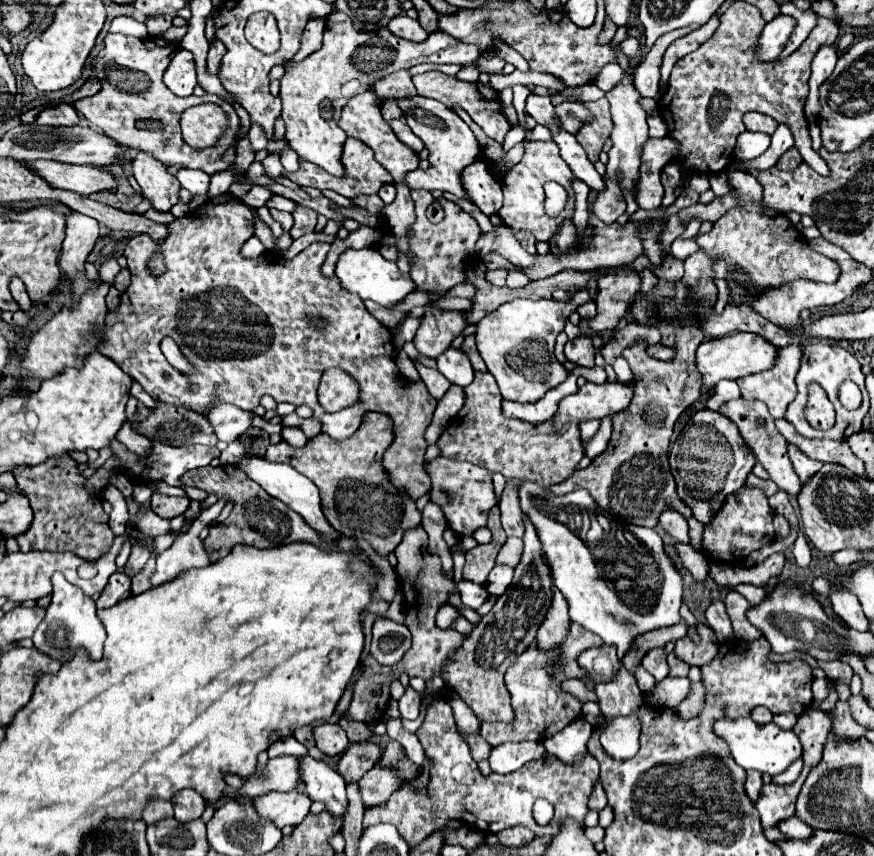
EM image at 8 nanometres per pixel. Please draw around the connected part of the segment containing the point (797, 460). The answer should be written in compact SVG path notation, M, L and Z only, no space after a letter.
M790 447L788 453L790 453L790 459L792 459L792 463L794 463L794 471L796 471L796 475L800 477L802 485L806 485L808 479L814 477L814 475L820 471L820 467L822 467L820 461L808 459L808 457L802 455L800 451L796 451L796 447Z

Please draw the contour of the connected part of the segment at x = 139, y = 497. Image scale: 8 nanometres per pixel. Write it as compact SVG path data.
M136 484L134 485L134 488L133 488L132 497L138 503L143 503L143 502L150 500L152 493L153 491L150 488L150 486L145 485L145 484Z

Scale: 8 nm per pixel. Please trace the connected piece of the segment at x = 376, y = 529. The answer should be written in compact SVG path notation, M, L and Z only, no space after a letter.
M366 413L360 429L344 441L332 441L326 433L312 437L302 449L294 449L286 441L280 441L278 445L268 445L265 458L271 462L288 463L298 473L306 475L320 489L322 511L328 523L346 537L368 541L378 555L386 557L400 545L406 529L420 525L416 501L408 499L402 489L396 489L382 467L382 457L392 441L392 419L384 413Z

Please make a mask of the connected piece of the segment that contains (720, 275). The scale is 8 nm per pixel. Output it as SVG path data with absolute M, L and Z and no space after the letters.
M731 171L727 176L739 203L718 219L708 233L698 237L696 243L710 259L716 259L712 267L714 279L726 279L728 285L736 285L728 287L732 305L744 305L766 289L778 289L796 279L820 283L834 283L838 279L840 267L836 261L816 253L784 213L762 205L762 186L754 175L748 175L746 171Z

